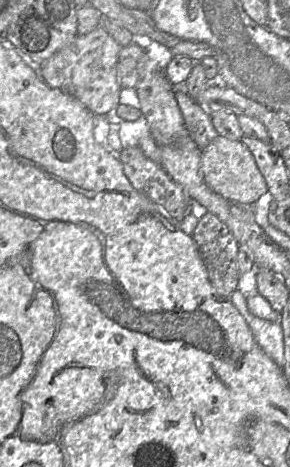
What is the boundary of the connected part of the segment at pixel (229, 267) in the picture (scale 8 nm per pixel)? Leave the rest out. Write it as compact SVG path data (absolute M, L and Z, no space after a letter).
M208 212L198 222L192 238L217 294L229 298L237 289L239 244L225 222Z

